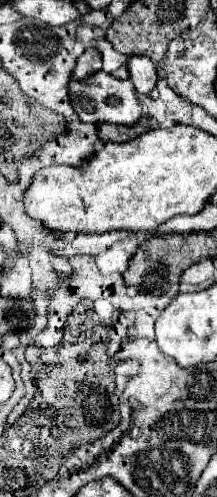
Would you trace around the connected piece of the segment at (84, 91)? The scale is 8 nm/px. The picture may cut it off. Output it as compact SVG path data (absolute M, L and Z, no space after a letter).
M98 71L86 81L72 81L70 83L70 99L72 107L84 123L116 123L116 125L134 125L142 117L142 107L136 99L134 85L130 79L120 81L104 71Z

